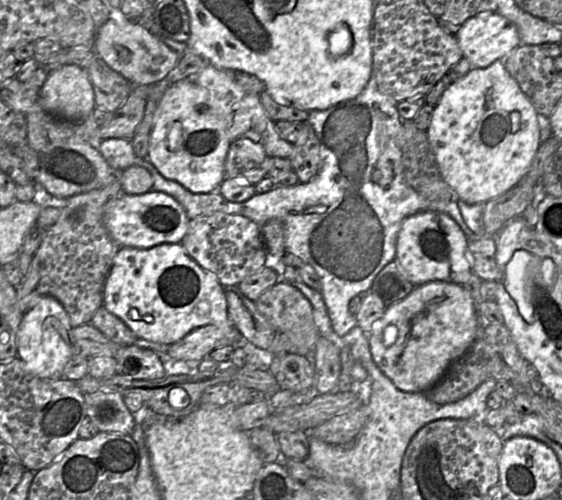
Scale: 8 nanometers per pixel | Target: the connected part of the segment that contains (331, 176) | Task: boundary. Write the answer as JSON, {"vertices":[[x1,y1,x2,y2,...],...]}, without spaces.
{"vertices":[[371,76,364,90,355,98,340,102,325,110,309,111,308,123,314,129,321,143,323,166,319,174,307,183,282,186,256,193,244,202,231,202,219,192,192,193,176,181,165,178,147,158,138,157,131,140,125,138,103,139,98,151,115,170,138,165,147,169,153,177,153,190,164,192,175,198,186,211,189,219,208,216,215,212,245,216,259,226,271,220,278,220,285,227,285,250,293,253,311,265,319,276,321,292,304,282,290,283,310,301,313,319,320,335,332,340,339,347,340,337,357,326,355,315,349,311,350,300,363,292,369,292,374,278,396,256,396,240,403,221,421,211,437,211,450,216,462,229,468,240,486,235,482,222,485,203,469,204,459,199,455,201,435,201,423,197,405,181,402,165,402,119,397,104,378,89,375,77]]}

